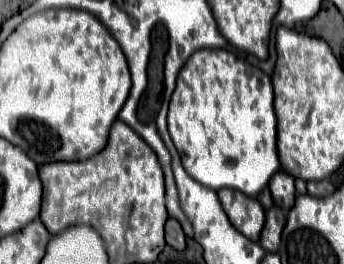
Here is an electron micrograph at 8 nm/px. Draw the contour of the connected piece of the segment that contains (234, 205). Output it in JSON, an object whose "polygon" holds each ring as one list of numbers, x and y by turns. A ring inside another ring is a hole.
{"polygon":[[219,190,219,202,231,220,231,224,251,240,259,240,259,230,263,228,263,208,255,198,239,194,239,190]]}

